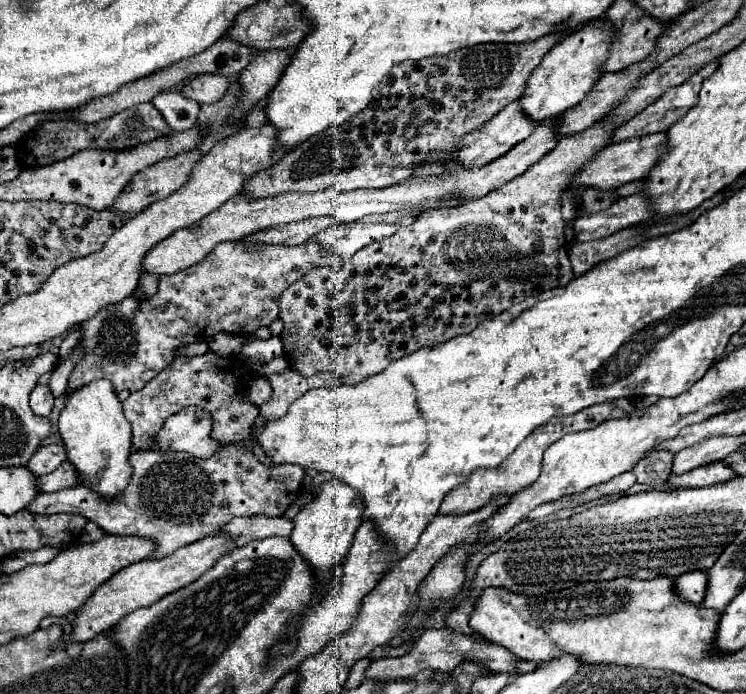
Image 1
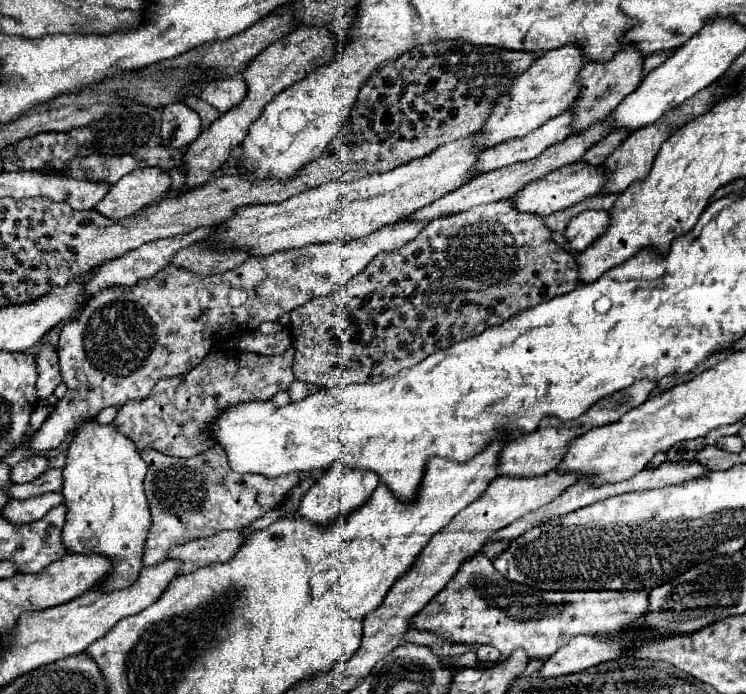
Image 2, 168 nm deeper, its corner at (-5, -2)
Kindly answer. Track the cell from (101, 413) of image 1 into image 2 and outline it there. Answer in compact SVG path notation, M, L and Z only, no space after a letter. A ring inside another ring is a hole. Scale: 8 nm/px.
M94 417L84 419L70 445L66 455L66 467L64 467L64 489L62 495L66 499L66 525L62 531L62 541L68 551L74 553L102 553L114 561L112 575L102 583L106 589L124 589L132 585L142 569L142 547L150 529L150 511L148 501L144 495L144 481L146 475L146 463L140 457L140 451L136 449L134 441L124 437L120 429L116 429L114 423L100 425Z

